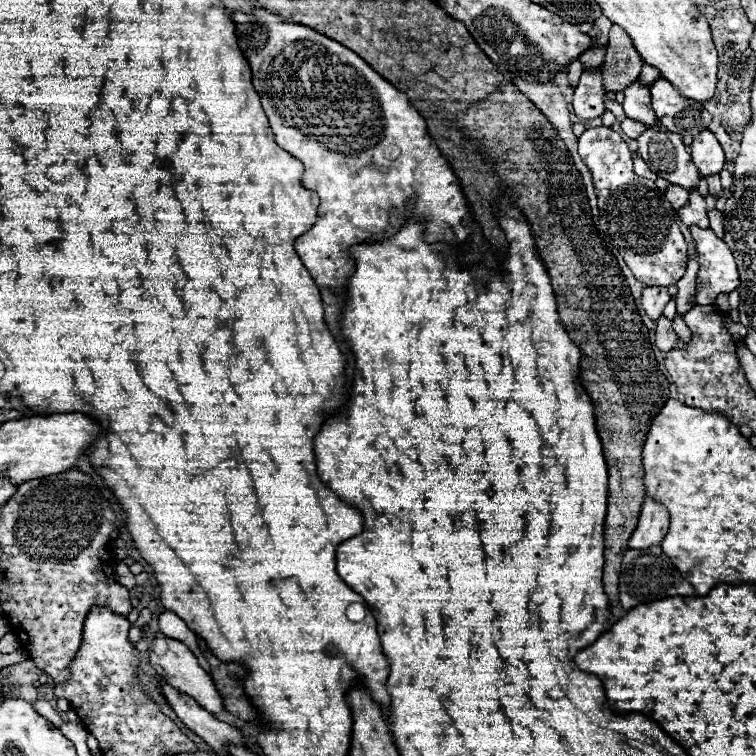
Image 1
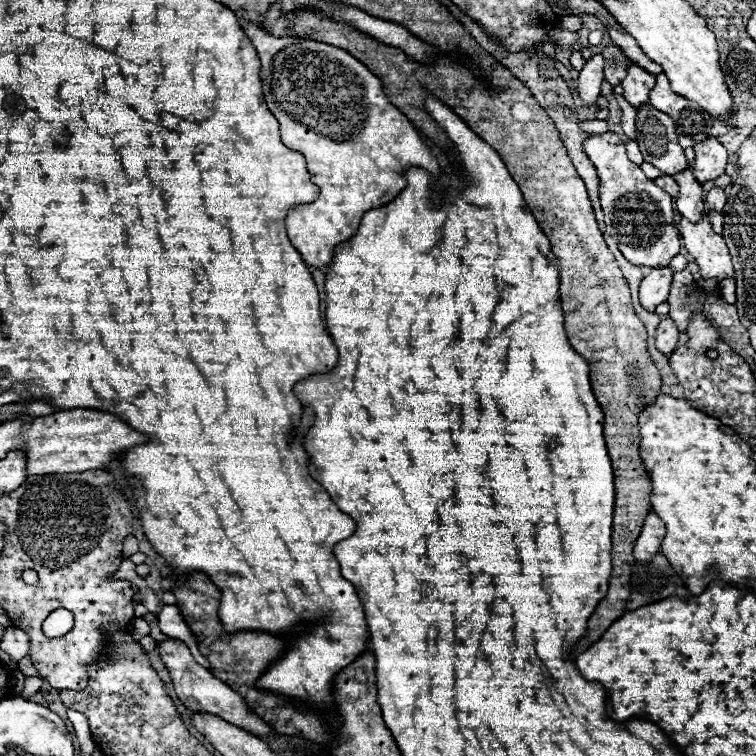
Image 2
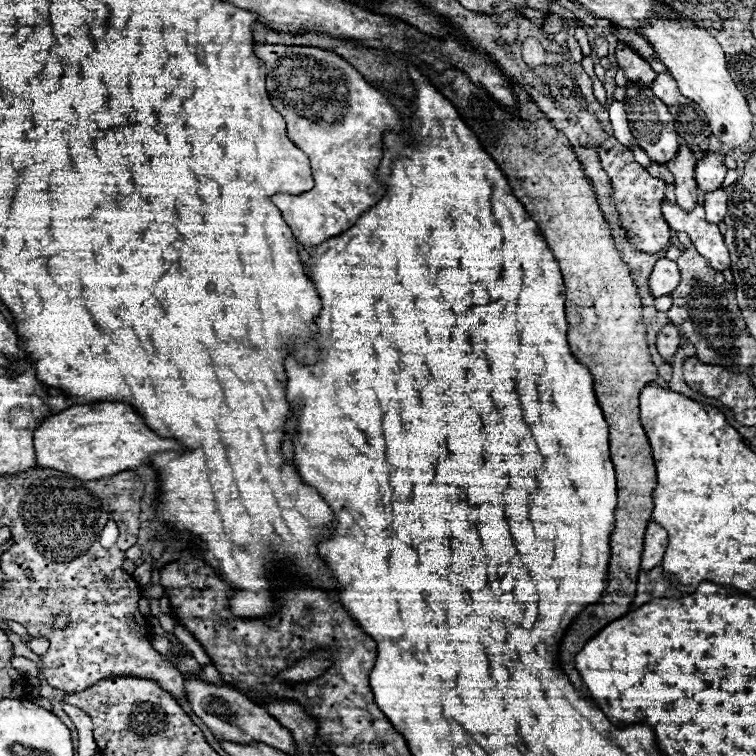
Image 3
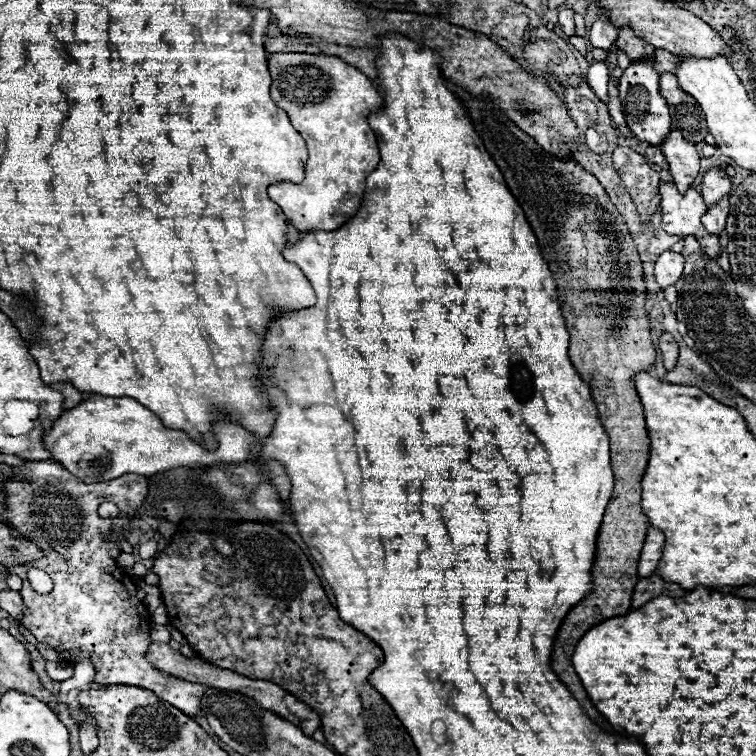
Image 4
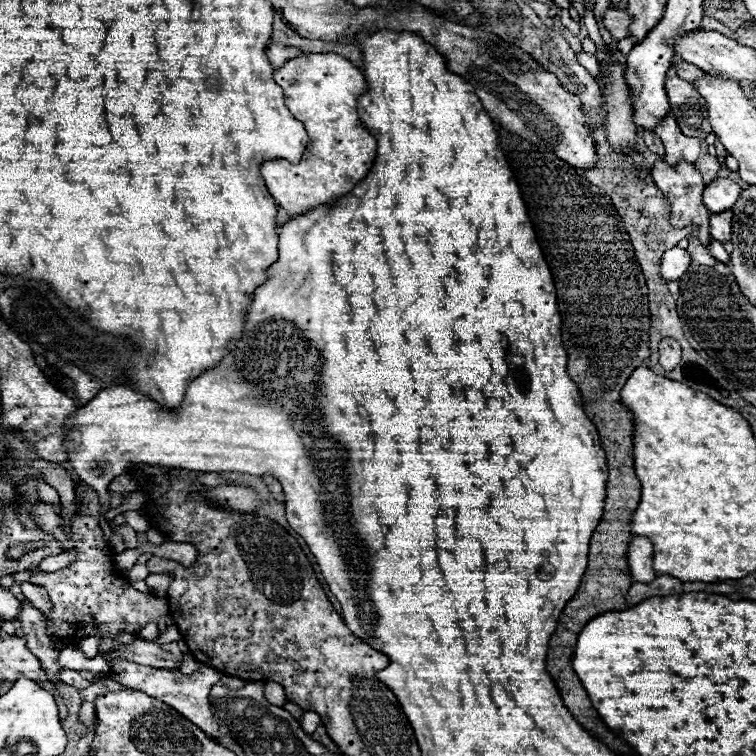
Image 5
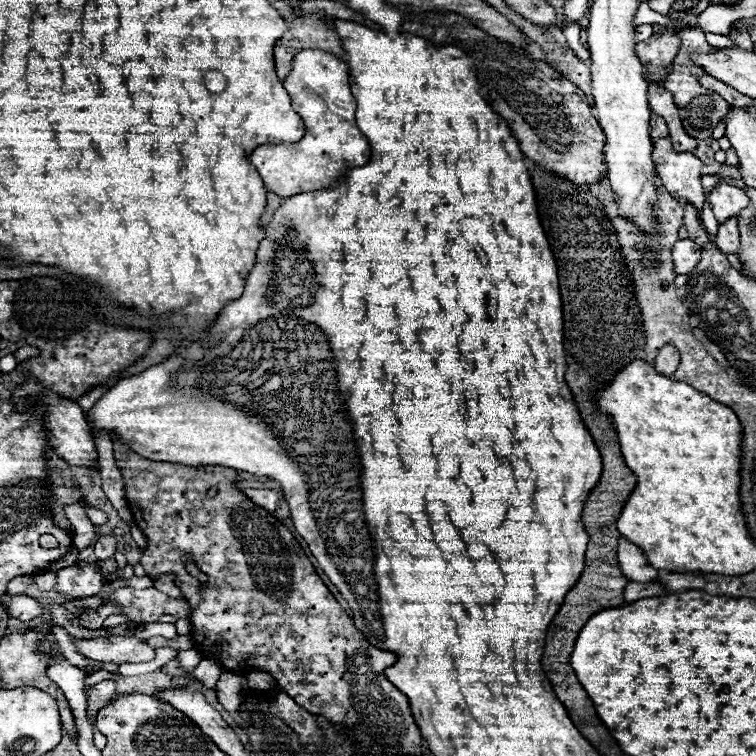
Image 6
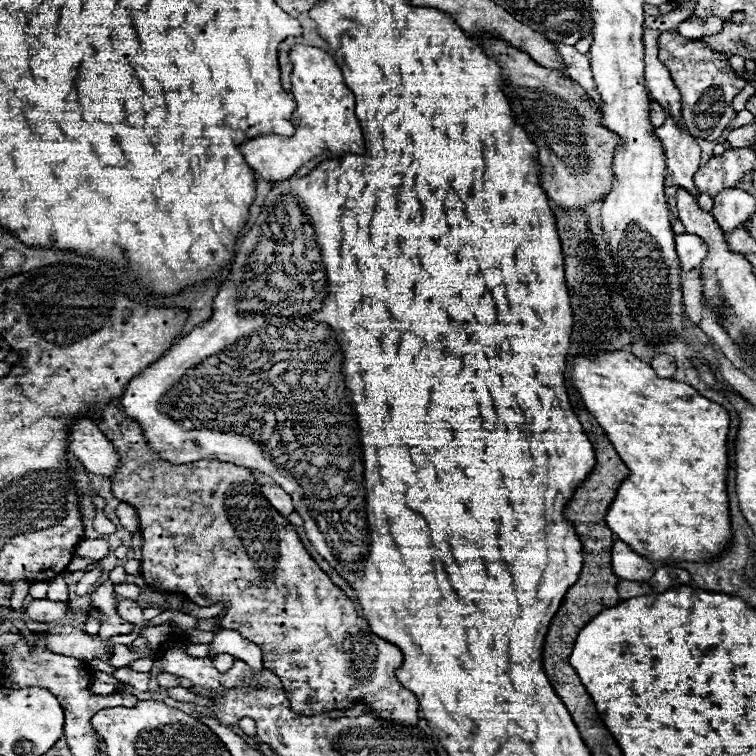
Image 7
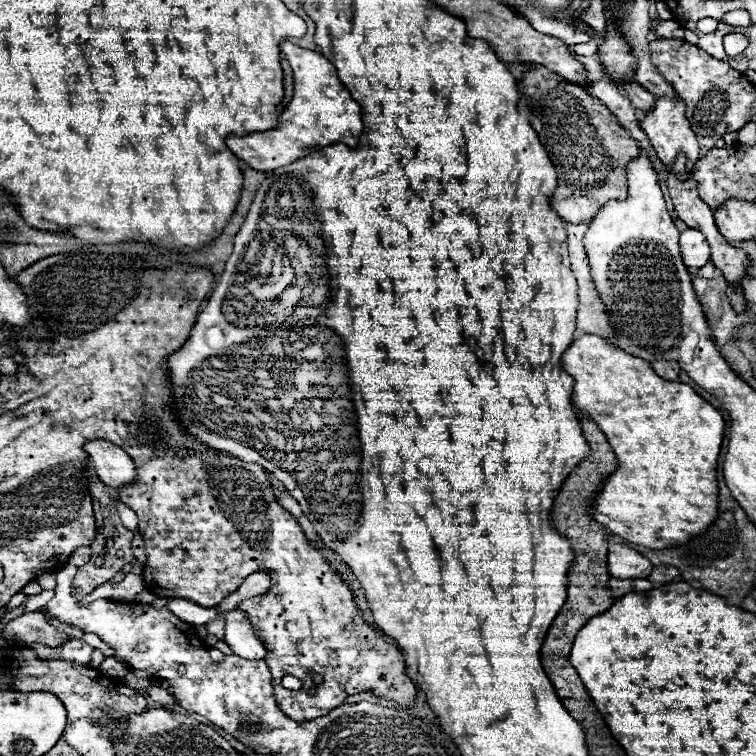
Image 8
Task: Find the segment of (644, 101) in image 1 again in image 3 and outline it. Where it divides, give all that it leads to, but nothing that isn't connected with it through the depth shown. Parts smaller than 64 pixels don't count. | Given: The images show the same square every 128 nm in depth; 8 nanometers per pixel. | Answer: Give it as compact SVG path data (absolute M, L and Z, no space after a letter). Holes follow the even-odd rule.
M618 44L616 60L618 60L618 66L626 74L626 80L632 82L632 84L638 84L640 88L650 86L654 82L654 78L658 76L646 60L642 60L632 48L628 48L624 44Z

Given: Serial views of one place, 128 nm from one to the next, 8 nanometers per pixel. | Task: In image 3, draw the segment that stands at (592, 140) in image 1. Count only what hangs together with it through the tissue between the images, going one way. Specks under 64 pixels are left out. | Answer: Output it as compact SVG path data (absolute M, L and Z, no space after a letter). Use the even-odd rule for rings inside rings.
M608 136L604 142L596 146L602 168L606 170L610 182L612 182L612 202L616 206L616 212L620 216L620 226L626 232L628 242L634 246L634 250L646 252L646 254L658 254L660 250L670 248L672 230L666 224L662 216L662 202L666 200L666 184L662 180L656 180L650 176L636 160L634 154L622 146L614 136Z

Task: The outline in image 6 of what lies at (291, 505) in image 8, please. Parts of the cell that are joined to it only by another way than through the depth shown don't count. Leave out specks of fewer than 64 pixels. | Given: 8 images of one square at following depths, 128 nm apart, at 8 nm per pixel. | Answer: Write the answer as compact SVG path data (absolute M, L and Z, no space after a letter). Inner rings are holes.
M246 488L246 490L242 490L244 492L244 496L246 498L250 498L254 504L258 504L258 506L262 506L264 510L268 510L268 512L274 512L276 510L276 504L278 504L278 500L280 500L280 492L276 492L276 490L256 490L256 488Z

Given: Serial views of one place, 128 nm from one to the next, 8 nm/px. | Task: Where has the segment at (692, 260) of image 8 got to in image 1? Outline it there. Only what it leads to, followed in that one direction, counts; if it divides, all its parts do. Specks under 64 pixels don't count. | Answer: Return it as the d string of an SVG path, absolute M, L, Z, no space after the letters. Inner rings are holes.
M644 288L642 292L642 306L652 320L658 320L662 316L662 310L668 302L670 302L668 288Z

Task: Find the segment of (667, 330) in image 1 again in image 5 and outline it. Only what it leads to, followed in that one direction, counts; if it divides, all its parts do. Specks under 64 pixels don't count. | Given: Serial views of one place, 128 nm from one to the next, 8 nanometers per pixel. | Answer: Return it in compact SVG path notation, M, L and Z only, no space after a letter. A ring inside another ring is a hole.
M664 338L660 342L660 366L670 372L678 366L680 362L680 344L674 340L674 338Z

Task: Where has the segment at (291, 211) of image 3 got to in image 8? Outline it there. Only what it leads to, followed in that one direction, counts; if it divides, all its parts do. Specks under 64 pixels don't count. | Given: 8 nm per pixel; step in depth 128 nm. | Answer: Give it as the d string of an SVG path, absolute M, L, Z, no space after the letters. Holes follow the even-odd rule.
M282 42L280 50L286 54L294 70L294 98L280 114L280 130L256 132L248 136L228 136L228 148L258 172L274 172L286 164L304 158L310 150L320 150L332 144L346 144L356 148L364 130L360 106L352 100L346 86L338 80L336 68L330 60L314 50L300 48L292 42Z

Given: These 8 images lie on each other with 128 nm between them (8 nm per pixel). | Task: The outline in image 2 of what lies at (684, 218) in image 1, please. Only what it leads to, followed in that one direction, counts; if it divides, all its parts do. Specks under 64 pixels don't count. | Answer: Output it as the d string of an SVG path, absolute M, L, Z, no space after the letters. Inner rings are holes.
M692 168L674 176L680 186L680 196L676 198L676 210L682 218L698 222L704 216L704 190L692 174Z

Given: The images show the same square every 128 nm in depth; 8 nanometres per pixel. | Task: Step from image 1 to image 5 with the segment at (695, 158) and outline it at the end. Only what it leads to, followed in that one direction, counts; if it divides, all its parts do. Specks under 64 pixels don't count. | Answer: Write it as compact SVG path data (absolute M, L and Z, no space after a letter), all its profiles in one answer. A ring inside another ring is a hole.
M714 178L706 184L704 188L704 204L706 208L716 214L716 212L724 212L724 210L730 210L734 206L734 202L738 200L740 196L740 186L730 180L730 178Z

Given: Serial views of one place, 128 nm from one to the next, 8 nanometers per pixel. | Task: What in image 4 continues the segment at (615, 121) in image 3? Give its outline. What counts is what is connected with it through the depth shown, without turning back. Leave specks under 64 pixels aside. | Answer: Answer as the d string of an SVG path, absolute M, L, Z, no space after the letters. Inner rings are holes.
M604 62L590 64L590 68L588 68L588 84L596 92L596 96L606 104L610 102L610 98L608 98L608 80L610 80L610 76L608 76L608 68L606 68Z

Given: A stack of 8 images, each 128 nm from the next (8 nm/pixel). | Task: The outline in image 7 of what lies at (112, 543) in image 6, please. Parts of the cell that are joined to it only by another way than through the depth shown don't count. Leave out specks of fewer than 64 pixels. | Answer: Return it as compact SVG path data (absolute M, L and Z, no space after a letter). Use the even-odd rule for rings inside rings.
M104 538L84 540L84 542L78 546L78 550L76 550L76 554L78 554L78 556L94 558L94 560L104 558L108 552L110 552L110 544L108 544L108 540L104 540Z

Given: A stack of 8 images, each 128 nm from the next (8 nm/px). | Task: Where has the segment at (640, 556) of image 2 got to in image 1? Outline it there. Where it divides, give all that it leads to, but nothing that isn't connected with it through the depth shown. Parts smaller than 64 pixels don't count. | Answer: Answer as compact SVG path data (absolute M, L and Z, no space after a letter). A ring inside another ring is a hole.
M646 496L636 530L628 540L628 548L644 550L652 544L660 544L668 532L668 524L670 524L668 510L660 502L656 502L652 496Z

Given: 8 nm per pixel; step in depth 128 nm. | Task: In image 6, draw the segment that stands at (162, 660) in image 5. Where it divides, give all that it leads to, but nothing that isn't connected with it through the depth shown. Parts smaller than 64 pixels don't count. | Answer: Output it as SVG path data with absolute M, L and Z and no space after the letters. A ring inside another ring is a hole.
M110 636L110 638L94 638L94 640L74 640L80 654L98 662L114 662L114 664L136 664L154 660L154 648L146 644L144 638L138 636Z

